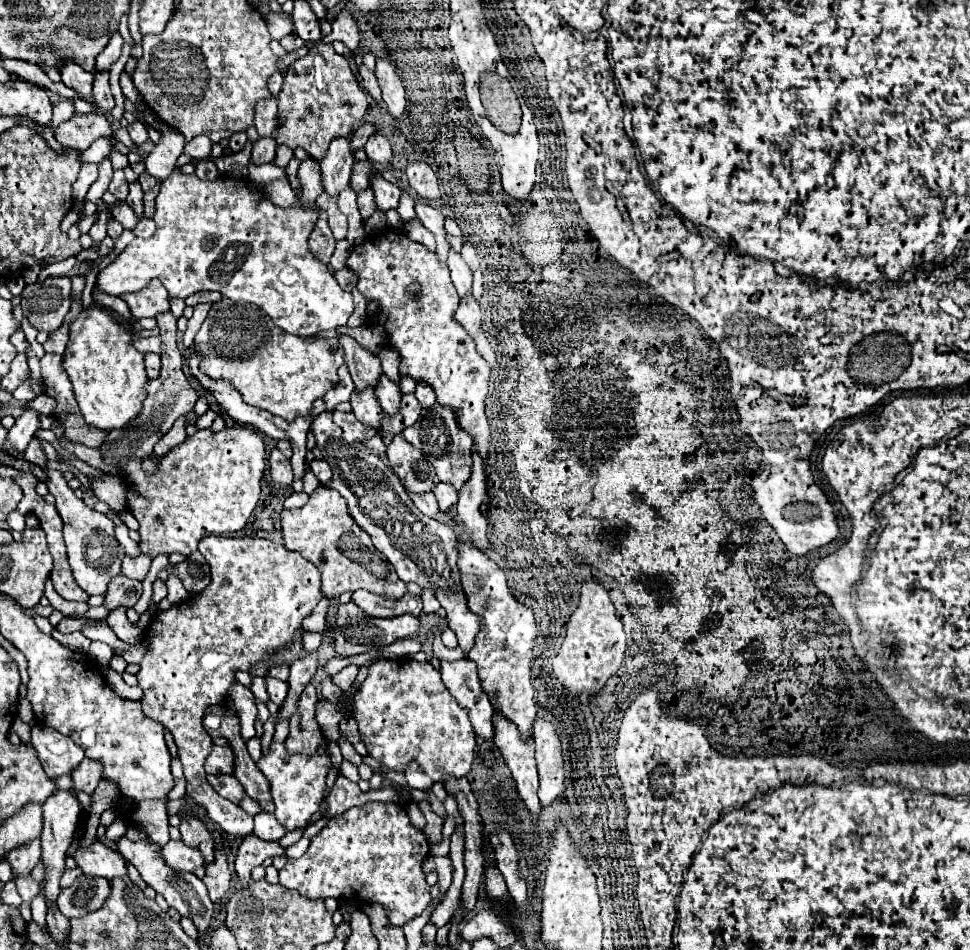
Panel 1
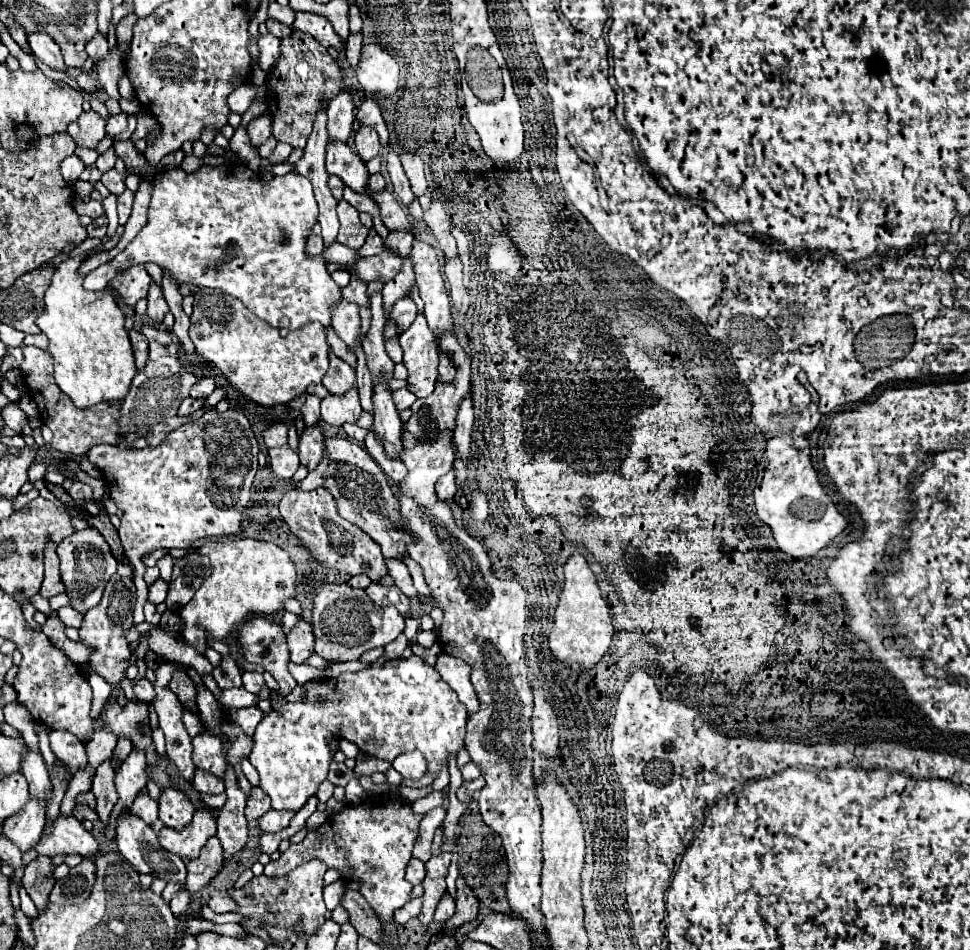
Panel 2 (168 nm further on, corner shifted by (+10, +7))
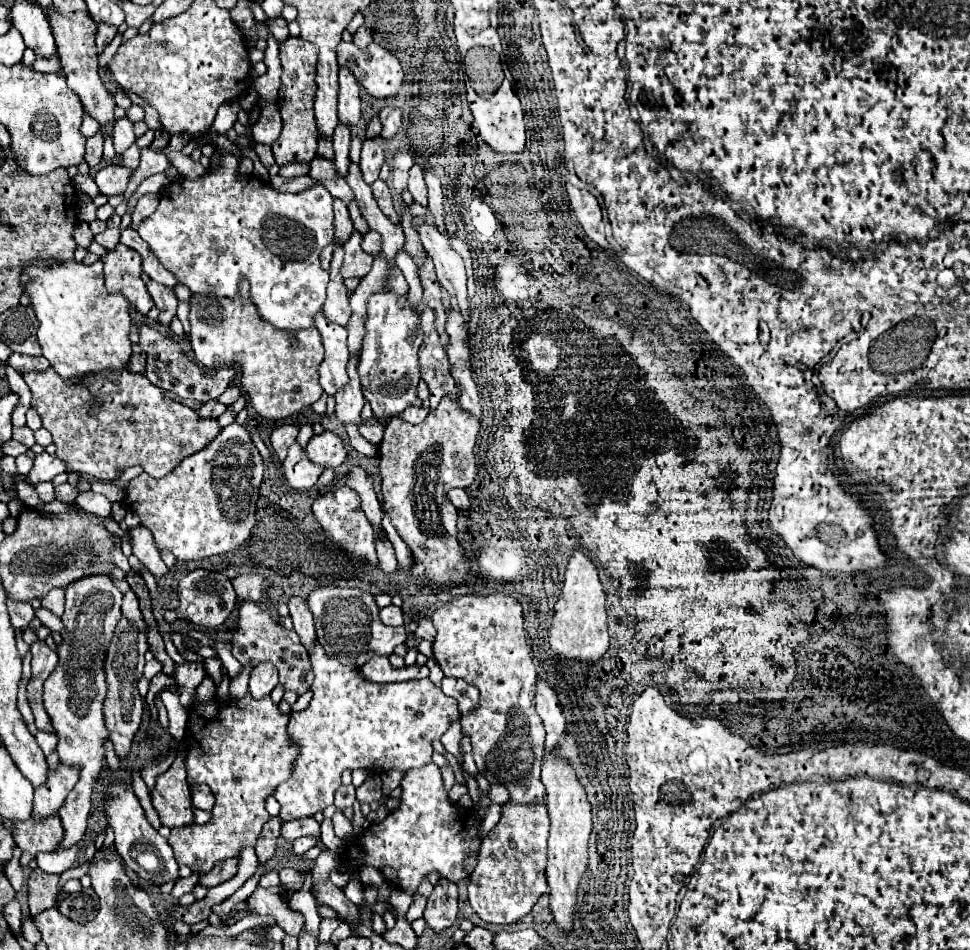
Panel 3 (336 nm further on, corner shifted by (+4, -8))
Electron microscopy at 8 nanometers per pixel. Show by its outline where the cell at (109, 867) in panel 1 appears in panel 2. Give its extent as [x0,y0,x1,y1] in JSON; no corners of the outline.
[33,815,97,859]

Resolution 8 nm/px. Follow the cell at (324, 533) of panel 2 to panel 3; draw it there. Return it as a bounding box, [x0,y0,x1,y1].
[313,488,379,568]

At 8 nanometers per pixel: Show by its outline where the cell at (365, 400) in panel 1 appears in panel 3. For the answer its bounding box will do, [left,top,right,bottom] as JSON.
[315,312,349,396]

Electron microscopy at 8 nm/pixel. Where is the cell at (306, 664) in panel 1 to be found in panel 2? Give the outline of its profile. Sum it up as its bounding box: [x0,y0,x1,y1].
[287,617,315,663]

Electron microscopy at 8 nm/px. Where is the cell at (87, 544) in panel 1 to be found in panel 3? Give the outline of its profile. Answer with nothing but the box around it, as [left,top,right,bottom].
[43,574,123,848]

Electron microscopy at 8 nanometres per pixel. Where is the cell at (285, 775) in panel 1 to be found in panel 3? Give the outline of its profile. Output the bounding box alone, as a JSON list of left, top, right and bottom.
[273,644,461,822]

